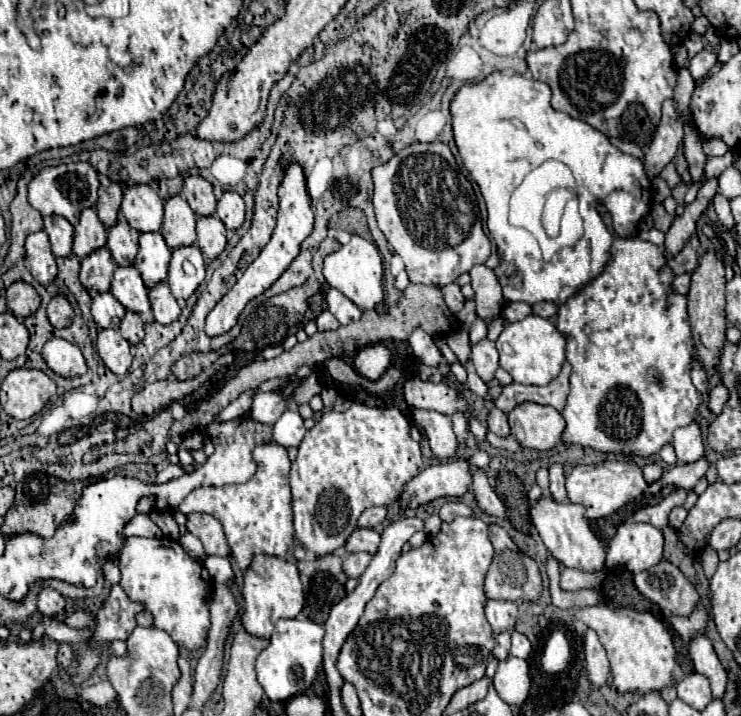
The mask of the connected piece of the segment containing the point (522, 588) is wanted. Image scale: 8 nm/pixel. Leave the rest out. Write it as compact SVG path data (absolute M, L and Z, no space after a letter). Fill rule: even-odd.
M492 524L490 526L490 542L494 544L494 560L490 564L490 572L486 576L486 596L490 600L512 600L512 602L536 602L542 594L542 576L540 576L540 568L538 564L522 554L516 544L512 542L512 538L498 526Z

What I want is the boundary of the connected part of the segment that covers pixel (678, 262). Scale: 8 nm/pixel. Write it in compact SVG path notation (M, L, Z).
M692 236L686 246L682 248L682 252L678 256L674 256L672 260L672 270L674 274L684 274L684 272L692 272L698 266L698 248L700 248L700 240L696 236Z

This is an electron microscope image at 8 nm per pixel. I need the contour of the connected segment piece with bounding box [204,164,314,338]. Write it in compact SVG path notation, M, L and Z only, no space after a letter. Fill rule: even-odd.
M292 164L288 170L286 170L286 176L280 184L280 190L278 190L278 196L280 196L280 210L278 210L278 220L276 220L276 228L274 228L274 234L270 238L270 242L264 246L264 250L260 252L260 256L246 268L246 272L242 274L242 278L236 282L236 286L224 294L224 298L214 306L214 310L208 314L206 318L206 326L204 326L204 332L210 336L210 338L216 338L216 336L222 336L226 334L236 322L238 322L238 316L240 312L244 310L244 306L260 296L262 292L266 292L286 270L288 266L292 264L292 260L300 254L300 244L304 242L304 238L308 238L308 234L312 232L312 224L314 224L314 212L312 212L312 204L310 204L310 198L306 194L306 180L304 180L304 174L302 174L302 168L298 164Z

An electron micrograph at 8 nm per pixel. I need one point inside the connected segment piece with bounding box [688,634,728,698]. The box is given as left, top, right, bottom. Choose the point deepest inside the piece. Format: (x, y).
(701, 651)

